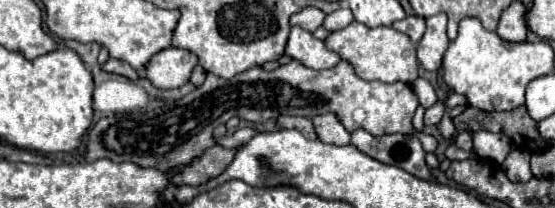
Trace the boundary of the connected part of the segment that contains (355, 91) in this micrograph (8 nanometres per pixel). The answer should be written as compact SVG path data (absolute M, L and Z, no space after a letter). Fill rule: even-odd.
M291 60L271 72L265 72L263 68L249 68L233 78L217 78L215 74L207 74L203 86L195 88L177 102L165 104L163 108L105 116L89 128L87 150L81 158L83 162L107 158L113 162L131 162L141 168L149 166L157 170L169 170L173 166L187 164L199 156L203 148L213 146L213 128L227 122L235 114L249 122L265 122L283 114L313 118L327 112L337 114L349 132L363 128L373 136L395 132L413 134L421 140L425 152L433 152L437 148L437 140L417 132L411 124L417 106L419 100L409 84L363 80L355 76L351 64L345 60L329 70L313 70L297 60Z

